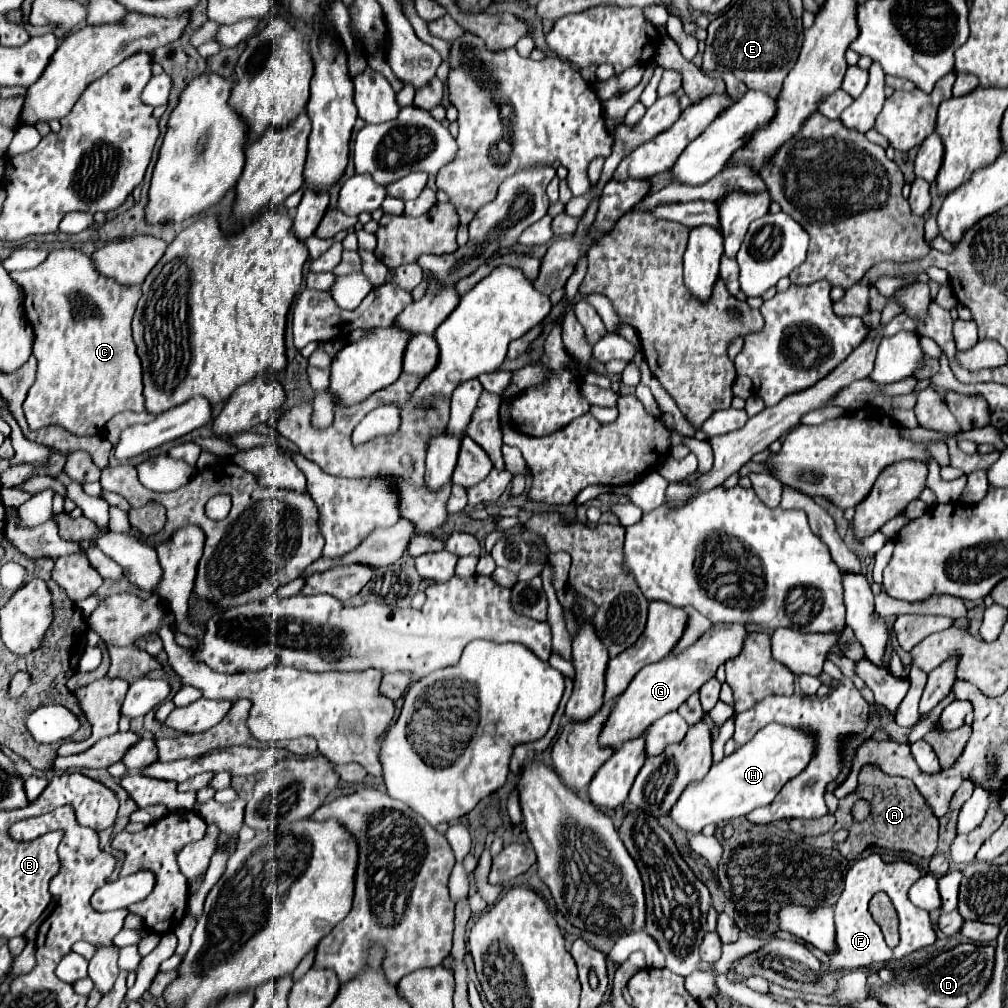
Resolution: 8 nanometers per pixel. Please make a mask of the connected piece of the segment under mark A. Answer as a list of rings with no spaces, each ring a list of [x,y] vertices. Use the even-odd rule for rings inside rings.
[[[865,767],[861,777],[859,777],[859,791],[841,799],[839,807],[835,811],[837,823],[835,827],[819,837],[813,837],[809,841],[811,847],[817,849],[837,849],[845,859],[857,859],[867,847],[885,847],[885,849],[895,849],[895,851],[907,851],[913,853],[917,857],[933,857],[935,849],[937,849],[937,831],[939,831],[939,823],[933,817],[933,813],[929,811],[929,807],[925,805],[923,797],[919,795],[917,787],[903,777],[889,777],[885,775],[881,769],[877,767]],[[855,799],[865,799],[871,805],[871,813],[865,821],[855,821],[851,817],[851,807],[855,805]],[[837,829],[849,829],[849,837],[845,839],[845,843],[837,843],[833,841],[833,833]]]

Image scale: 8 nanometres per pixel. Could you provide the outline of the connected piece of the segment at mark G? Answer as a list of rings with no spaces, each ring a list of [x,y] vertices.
[[[723,623],[713,625],[707,635],[699,637],[691,647],[683,649],[679,655],[667,655],[665,659],[651,663],[635,675],[629,687],[617,697],[617,705],[607,719],[599,741],[607,747],[617,749],[629,739],[643,735],[645,729],[655,723],[659,717],[677,711],[679,705],[697,693],[709,679],[715,677],[715,671],[725,665],[729,659],[735,659],[743,649],[743,639],[747,637],[747,629],[741,623]]]

